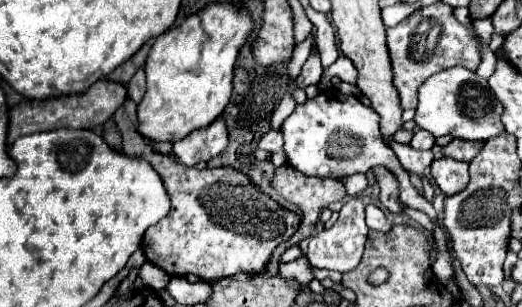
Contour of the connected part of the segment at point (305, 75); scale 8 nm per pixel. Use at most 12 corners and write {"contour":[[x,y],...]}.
{"contour":[[319,51],[305,61],[297,85],[303,89],[319,83],[321,67]]}

